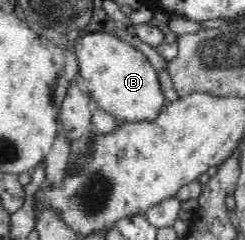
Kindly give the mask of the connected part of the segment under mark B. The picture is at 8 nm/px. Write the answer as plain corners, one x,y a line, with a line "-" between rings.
113,32
75,36
75,56
79,62
79,76
85,80
93,104
112,114
117,121
141,122
157,118
164,105
157,70
128,40
119,39

